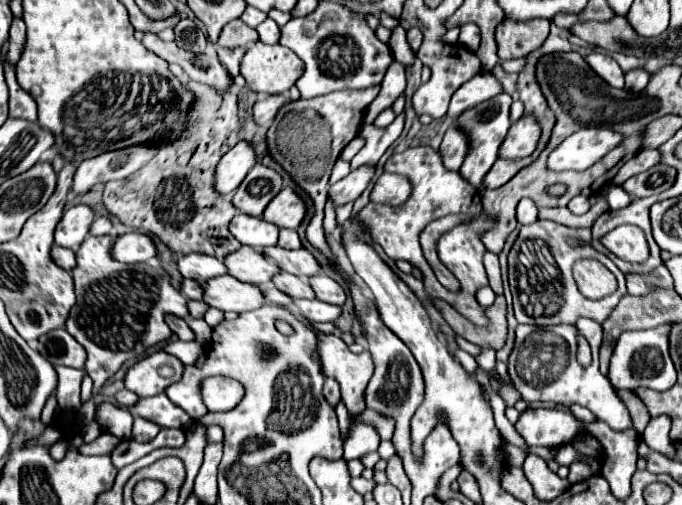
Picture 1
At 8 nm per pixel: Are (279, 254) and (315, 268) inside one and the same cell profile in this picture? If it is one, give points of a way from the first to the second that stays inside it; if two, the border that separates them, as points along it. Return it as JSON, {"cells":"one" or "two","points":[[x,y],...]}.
{"cells":"one","points":[[292,257]]}

